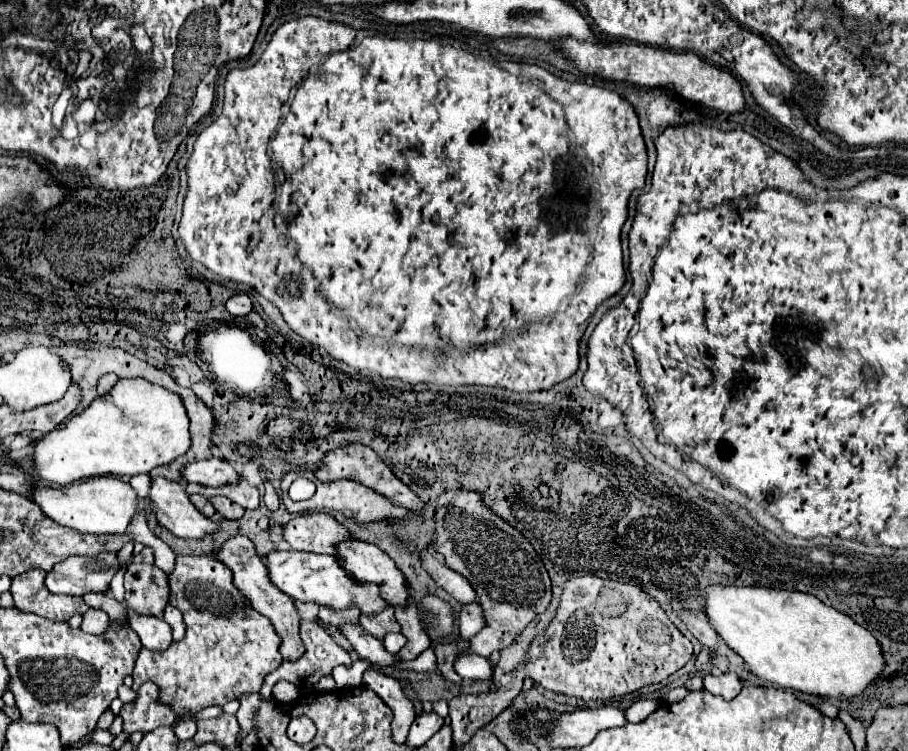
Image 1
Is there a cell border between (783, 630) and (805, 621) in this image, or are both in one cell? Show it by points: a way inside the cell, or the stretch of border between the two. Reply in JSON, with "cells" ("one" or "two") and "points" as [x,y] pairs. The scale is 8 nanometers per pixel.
{"cells":"one","points":[[795,626]]}

